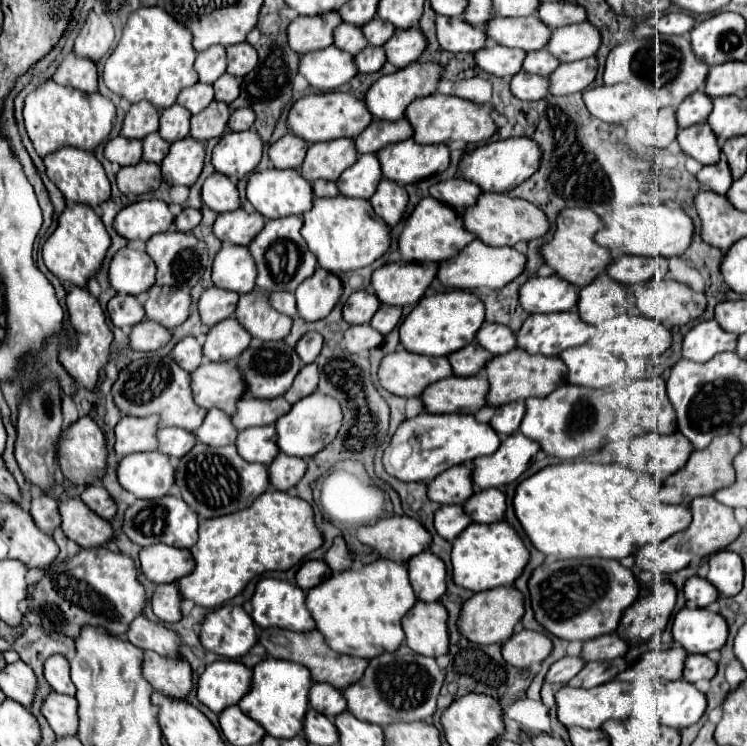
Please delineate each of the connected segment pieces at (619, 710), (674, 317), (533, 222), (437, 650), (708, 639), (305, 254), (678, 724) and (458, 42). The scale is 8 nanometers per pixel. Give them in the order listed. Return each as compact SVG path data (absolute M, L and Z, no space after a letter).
M617 679L591 687L591 689L575 689L575 687L565 685L555 693L555 701L557 701L557 717L567 729L571 727L599 729L605 721L625 721L631 709L629 683L623 683Z
M651 279L635 287L635 307L641 315L669 325L685 325L703 315L707 299L703 293L671 279Z
M481 193L479 201L463 211L463 223L469 233L473 233L477 239L481 239L491 247L503 247L503 245L515 245L519 241L539 239L549 229L547 217L541 209L537 209L529 201L509 197L507 193Z
M417 601L403 617L401 625L405 631L405 641L415 653L425 657L439 657L447 653L447 611L439 601Z
M681 609L673 619L673 639L683 645L687 653L709 653L713 649L721 649L727 641L727 623L719 613L711 613L709 609Z
M289 215L283 219L267 221L263 231L249 243L249 251L257 265L257 287L275 293L275 291L295 291L299 283L303 283L307 277L311 277L317 269L315 255L307 249L305 239L301 237L301 225L303 219L299 215Z
M685 679L665 681L657 693L657 719L665 727L685 729L701 719L705 707L705 695Z
M437 15L435 25L437 25L437 41L445 51L475 53L485 45L485 33L475 29L473 25L467 25L461 17Z

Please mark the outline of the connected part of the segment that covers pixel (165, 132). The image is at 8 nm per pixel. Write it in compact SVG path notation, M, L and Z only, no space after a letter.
M177 103L163 109L161 123L159 123L159 135L169 143L185 139L189 135L189 119L191 119L191 113Z

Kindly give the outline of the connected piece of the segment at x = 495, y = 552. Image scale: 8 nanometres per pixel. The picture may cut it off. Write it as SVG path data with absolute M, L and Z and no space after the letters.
M471 523L463 533L453 541L451 549L451 565L453 565L453 583L475 593L495 589L501 585L511 585L525 569L529 559L529 551L523 545L521 537L515 533L509 523L491 523L479 525Z

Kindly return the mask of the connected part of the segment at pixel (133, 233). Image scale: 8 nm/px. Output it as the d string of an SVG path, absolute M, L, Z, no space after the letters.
M143 199L123 207L115 217L115 231L127 241L149 241L157 233L165 233L173 225L173 215L165 201Z

